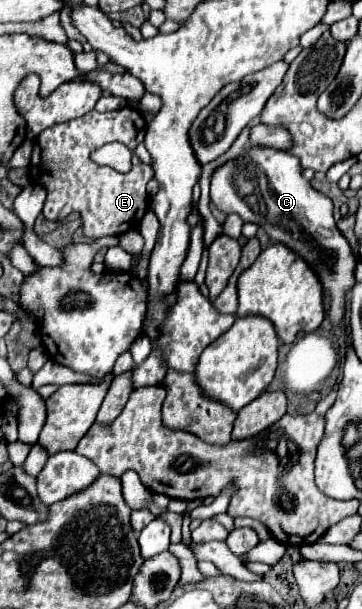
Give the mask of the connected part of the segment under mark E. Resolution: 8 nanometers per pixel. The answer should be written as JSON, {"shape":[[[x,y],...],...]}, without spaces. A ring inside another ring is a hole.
{"shape":[[[125,106],[113,112],[91,110],[81,118],[43,130],[37,136],[29,162],[31,180],[35,180],[47,190],[43,216],[47,220],[59,222],[71,212],[79,212],[83,234],[93,240],[137,228],[149,206],[145,184],[153,178],[153,168],[149,164],[143,164],[133,154],[133,168],[127,174],[119,174],[109,166],[95,164],[91,160],[91,152],[95,152],[107,142],[121,142],[129,150],[135,150],[135,146],[143,142],[145,128],[147,122],[143,114],[137,108]]]}

